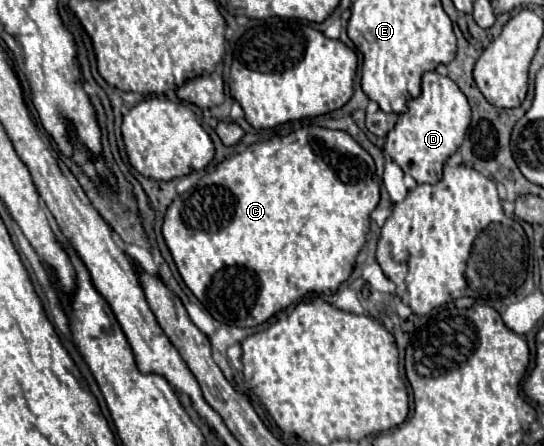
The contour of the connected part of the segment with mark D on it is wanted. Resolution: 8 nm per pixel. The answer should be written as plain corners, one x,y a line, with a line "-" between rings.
430,71
422,75
422,93
408,101
408,111
398,117
396,127
386,135
384,151
416,183
438,183
446,159
462,145
468,125
470,105
460,87
452,79

